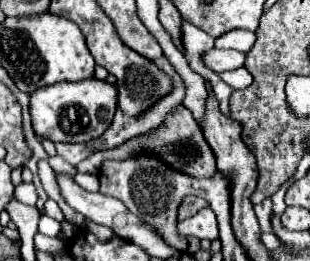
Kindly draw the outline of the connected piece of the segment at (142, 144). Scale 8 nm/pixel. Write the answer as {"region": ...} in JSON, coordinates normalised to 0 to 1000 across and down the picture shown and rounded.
{"region":[[[577,406],[571,421],[545,429],[526,483],[513,483],[506,498],[487,498],[474,513],[448,513],[435,529],[423,529],[416,544],[390,552],[384,567],[365,575],[332,575],[332,582],[300,582],[294,598],[281,598],[255,636],[248,659],[287,659],[287,667],[319,667],[326,628],[339,613],[416,613],[416,605],[448,605],[448,598],[494,598],[532,628],[545,628],[558,651],[577,651],[584,667],[610,659],[610,674],[623,682],[674,682],[694,667],[694,590],[681,575],[681,559],[668,552],[648,483],[635,475],[635,460],[623,452],[616,421],[603,406]]]}

